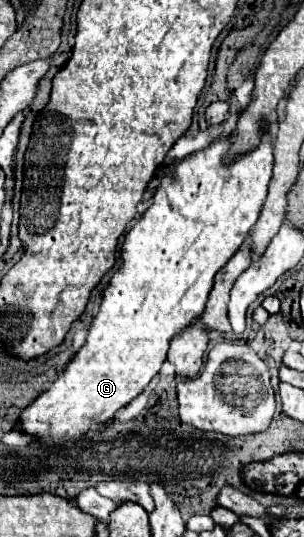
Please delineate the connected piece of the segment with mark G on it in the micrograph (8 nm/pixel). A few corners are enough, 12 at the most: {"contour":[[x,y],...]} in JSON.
{"contour":[[269,127],[165,167],[65,373],[55,447],[135,399],[259,217]]}

